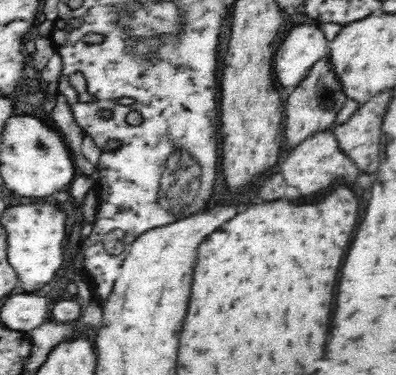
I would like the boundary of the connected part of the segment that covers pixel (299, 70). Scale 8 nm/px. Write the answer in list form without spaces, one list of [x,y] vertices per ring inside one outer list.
[[[319,22],[295,25],[274,55],[277,81],[292,89],[327,51],[330,51],[330,41]]]

